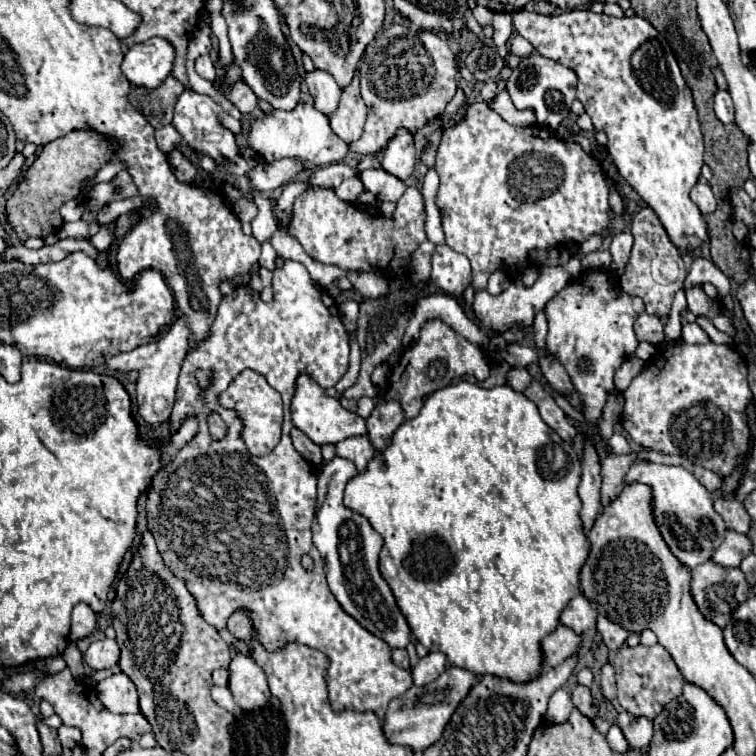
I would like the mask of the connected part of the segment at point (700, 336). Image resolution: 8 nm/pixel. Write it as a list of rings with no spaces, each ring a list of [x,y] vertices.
[[[683,322],[681,340],[683,340],[683,342],[697,342],[697,344],[705,344],[705,342],[709,342],[709,336],[707,336],[707,334],[697,326],[697,324]]]

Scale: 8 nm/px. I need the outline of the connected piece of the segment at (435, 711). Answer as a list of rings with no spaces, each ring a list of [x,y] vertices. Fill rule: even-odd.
[[[447,666],[443,676],[439,676],[435,682],[427,684],[425,690],[419,686],[411,686],[403,696],[391,700],[387,714],[383,718],[385,736],[393,744],[411,746],[413,750],[429,748],[431,744],[435,744],[435,740],[439,740],[439,736],[443,734],[451,716],[455,714],[455,708],[459,708],[459,704],[465,700],[467,692],[471,692],[471,688],[477,682],[479,682],[479,676],[475,676],[473,672],[469,672],[465,668],[457,668],[457,666]]]

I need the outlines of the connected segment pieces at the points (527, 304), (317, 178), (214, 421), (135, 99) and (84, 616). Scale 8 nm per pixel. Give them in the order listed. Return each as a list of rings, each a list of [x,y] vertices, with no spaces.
[[[573,256],[565,266],[543,266],[539,272],[539,278],[535,280],[535,284],[531,288],[523,288],[521,280],[515,280],[499,296],[491,296],[487,290],[477,290],[475,302],[473,302],[473,312],[483,328],[491,328],[495,332],[505,332],[515,322],[519,322],[523,326],[531,326],[533,316],[541,308],[545,308],[547,300],[551,300],[551,296],[555,296],[559,290],[563,290],[567,286],[569,278],[575,278],[579,272],[581,272],[581,260],[577,256]]]
[[[331,164],[331,166],[325,166],[325,168],[315,170],[315,172],[309,176],[309,182],[311,182],[311,186],[331,188],[331,186],[341,184],[341,180],[353,178],[353,176],[359,178],[359,170],[357,170],[357,168],[351,168],[351,166],[347,166],[347,164]]]
[[[209,414],[207,418],[209,432],[213,434],[215,438],[221,438],[225,434],[225,422],[219,416],[219,414]]]
[[[169,76],[155,90],[133,86],[129,92],[129,102],[141,108],[143,116],[151,122],[153,128],[161,128],[165,124],[171,124],[171,116],[173,116],[175,100],[179,100],[179,92],[183,92],[181,82]]]
[[[79,602],[71,614],[71,636],[69,638],[75,640],[75,638],[83,638],[91,634],[95,630],[95,618],[97,618],[95,612],[87,604]]]

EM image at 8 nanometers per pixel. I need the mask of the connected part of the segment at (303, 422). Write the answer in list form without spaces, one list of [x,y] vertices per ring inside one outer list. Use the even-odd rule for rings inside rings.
[[[301,372],[295,380],[295,394],[291,400],[291,418],[295,428],[299,428],[301,432],[305,432],[315,444],[323,446],[327,442],[337,444],[349,436],[359,436],[359,434],[367,434],[365,428],[365,420],[349,410],[345,410],[339,402],[339,398],[331,398],[325,394],[325,390],[315,384],[315,380],[311,380],[311,376],[307,376],[307,372]]]

